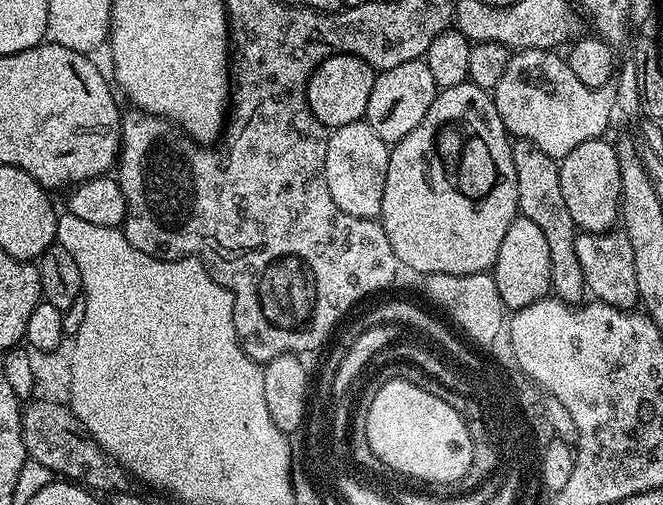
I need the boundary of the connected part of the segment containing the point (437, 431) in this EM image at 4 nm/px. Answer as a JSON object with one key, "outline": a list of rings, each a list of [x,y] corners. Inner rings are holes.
{"outline":[[[408,378],[381,383],[366,416],[366,438],[385,469],[393,468],[428,484],[452,486],[466,474],[470,433],[455,403],[447,400],[447,404],[442,397],[435,396],[435,391],[420,384],[411,384]]]}

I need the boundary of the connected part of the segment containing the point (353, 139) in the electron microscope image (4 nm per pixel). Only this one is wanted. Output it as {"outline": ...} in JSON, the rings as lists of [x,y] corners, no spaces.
{"outline":[[[364,120],[338,126],[328,133],[326,146],[326,186],[338,210],[354,214],[354,218],[374,220],[382,210],[382,190],[386,190],[386,166],[390,146]]]}

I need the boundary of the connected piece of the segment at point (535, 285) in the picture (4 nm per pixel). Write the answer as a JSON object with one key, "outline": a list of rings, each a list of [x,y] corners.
{"outline":[[[517,215],[510,230],[506,230],[506,238],[502,238],[502,247],[498,250],[496,264],[490,271],[505,309],[525,308],[549,295],[552,286],[550,250],[546,246],[546,238],[542,230],[538,230],[536,223],[530,222],[530,218]]]}

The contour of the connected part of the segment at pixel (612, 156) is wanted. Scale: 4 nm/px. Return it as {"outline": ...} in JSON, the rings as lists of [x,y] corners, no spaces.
{"outline":[[[606,141],[582,142],[559,161],[562,198],[566,198],[566,210],[570,210],[570,218],[574,218],[580,232],[609,231],[621,211],[619,158],[617,149]]]}

